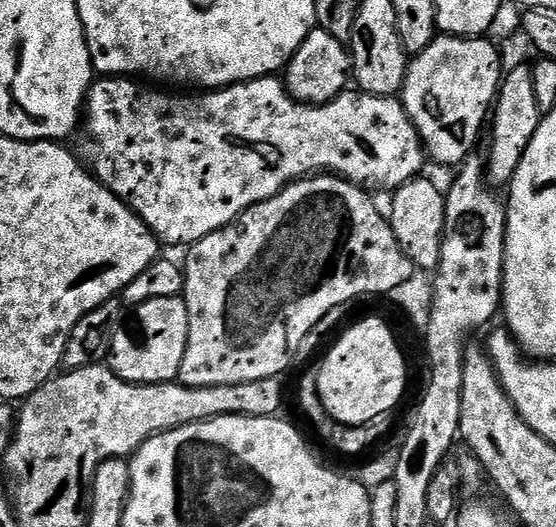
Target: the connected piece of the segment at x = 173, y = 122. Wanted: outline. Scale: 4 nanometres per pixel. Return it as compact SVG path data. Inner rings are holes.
M275 75L263 76L257 80L247 80L245 84L232 84L228 88L218 88L215 90L200 90L195 94L188 94L192 96L171 96L171 91L160 90L164 92L155 92L152 88L143 88L143 83L137 82L132 78L125 78L123 76L110 76L107 78L100 78L93 83L92 87L88 89L88 98L86 101L86 128L88 124L88 152L92 155L92 164L90 163L91 171L94 173L97 180L101 184L106 185L113 194L119 198L126 205L127 208L132 208L134 214L138 214L138 218L142 218L142 222L146 222L146 226L151 232L154 233L156 239L160 241L161 245L168 246L168 244L184 244L183 246L191 246L197 244L202 238L206 238L206 234L214 234L214 230L222 230L230 222L237 220L242 213L250 206L254 206L258 202L266 202L266 198L274 198L286 185L294 183L296 180L305 179L313 174L331 174L334 176L340 176L343 180L349 180L351 184L357 184L359 188L367 190L369 193L377 194L376 192L385 192L385 194L391 194L396 191L397 188L401 188L406 182L417 179L421 175L420 172L424 168L424 160L426 161L426 153L424 151L423 144L420 143L420 135L418 130L412 125L412 119L408 117L408 112L405 110L403 103L399 99L391 96L372 96L369 92L362 92L359 90L345 90L340 95L328 104L302 104L299 100L296 100L288 93L287 87L283 79L277 78Z

